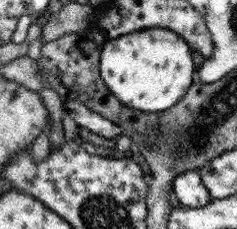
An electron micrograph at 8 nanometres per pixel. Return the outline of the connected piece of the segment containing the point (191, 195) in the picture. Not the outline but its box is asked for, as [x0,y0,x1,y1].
[173,171,211,208]

